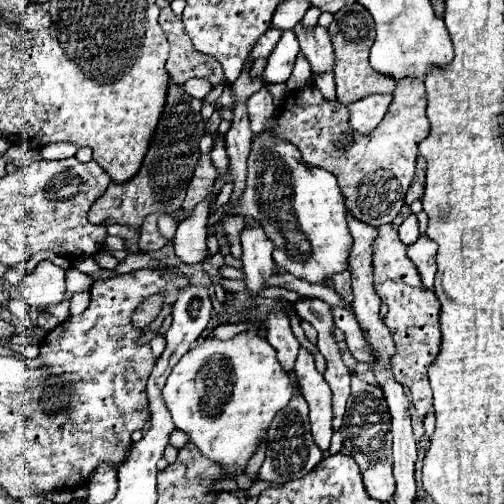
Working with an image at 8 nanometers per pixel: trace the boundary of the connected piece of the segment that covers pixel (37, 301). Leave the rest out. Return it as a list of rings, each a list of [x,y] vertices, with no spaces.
[[[43,260],[23,278],[19,292],[35,308],[59,304],[65,298],[65,270],[49,260]]]

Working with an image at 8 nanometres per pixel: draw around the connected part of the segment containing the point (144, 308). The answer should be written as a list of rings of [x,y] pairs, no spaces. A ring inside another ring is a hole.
[[[151,296],[151,298],[147,298],[134,313],[132,317],[133,326],[143,331],[157,316],[159,316],[159,310],[161,310],[163,304],[165,304],[163,296]]]

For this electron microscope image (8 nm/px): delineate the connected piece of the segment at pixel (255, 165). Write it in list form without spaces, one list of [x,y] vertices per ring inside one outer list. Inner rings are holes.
[[[277,116],[271,118],[269,130],[253,140],[247,162],[245,190],[237,202],[227,202],[209,216],[207,244],[211,252],[219,250],[217,224],[223,216],[251,216],[259,220],[267,236],[275,242],[273,260],[285,272],[309,282],[323,284],[333,274],[345,272],[351,250],[351,232],[347,228],[347,208],[337,178],[323,170],[301,164],[301,154],[293,144],[273,138]]]

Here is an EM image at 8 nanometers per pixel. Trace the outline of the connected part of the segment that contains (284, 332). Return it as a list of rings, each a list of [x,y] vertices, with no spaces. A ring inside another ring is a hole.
[[[269,312],[267,320],[267,342],[277,350],[277,360],[281,368],[287,368],[291,376],[295,374],[295,356],[299,354],[299,342],[291,332],[289,318],[281,312]]]

